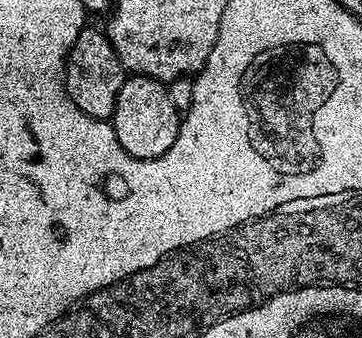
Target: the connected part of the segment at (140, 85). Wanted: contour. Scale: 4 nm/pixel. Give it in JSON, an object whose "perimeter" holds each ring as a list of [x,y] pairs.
{"perimeter":[[[131,74],[117,94],[117,106],[109,123],[115,131],[117,142],[121,142],[129,155],[138,160],[152,160],[161,158],[161,154],[165,154],[177,142],[181,109],[173,106],[173,98],[169,98],[164,81]]]}

